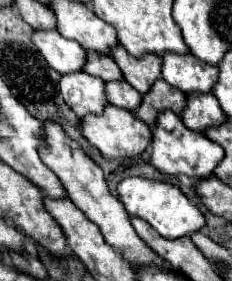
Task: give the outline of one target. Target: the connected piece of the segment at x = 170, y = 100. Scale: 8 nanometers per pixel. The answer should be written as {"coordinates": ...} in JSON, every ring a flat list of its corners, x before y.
{"coordinates":[[162,79,154,81,152,89,142,95,142,103,140,107,134,111,134,115,138,119,142,119,148,125,154,125,156,121,156,113,164,111,164,109,172,109,174,113,180,113,186,105,186,97,180,89,164,83]]}

